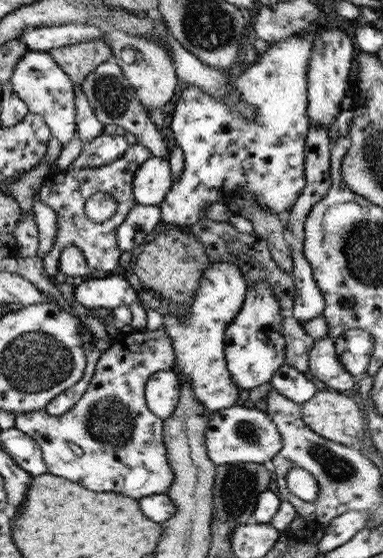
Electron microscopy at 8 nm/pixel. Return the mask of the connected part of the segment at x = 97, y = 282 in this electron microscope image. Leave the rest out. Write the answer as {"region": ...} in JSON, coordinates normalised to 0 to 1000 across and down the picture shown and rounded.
{"region":[[[248,493],[196,513],[191,534],[230,554],[337,548],[360,539],[360,527],[313,493]]]}

